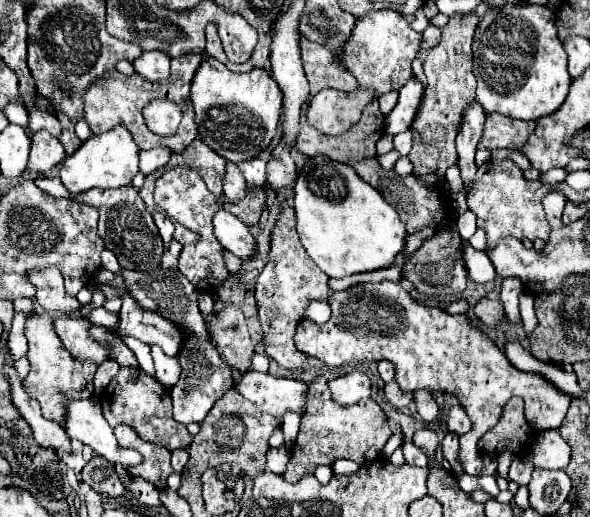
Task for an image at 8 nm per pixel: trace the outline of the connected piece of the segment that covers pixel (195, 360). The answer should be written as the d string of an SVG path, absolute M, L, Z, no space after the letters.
M104 249L101 253L101 267L112 271L114 275L122 277L126 287L130 289L130 295L138 301L140 307L150 309L154 313L160 313L162 317L170 319L172 323L186 329L186 343L178 355L178 361L182 365L180 381L172 387L172 413L178 423L202 423L212 405L228 391L232 389L232 373L230 367L222 361L222 357L216 353L216 349L210 343L210 335L204 327L204 319L198 311L198 291L194 285L178 271L178 269L164 269L156 267L154 271L126 271L118 265L118 259L112 251Z

